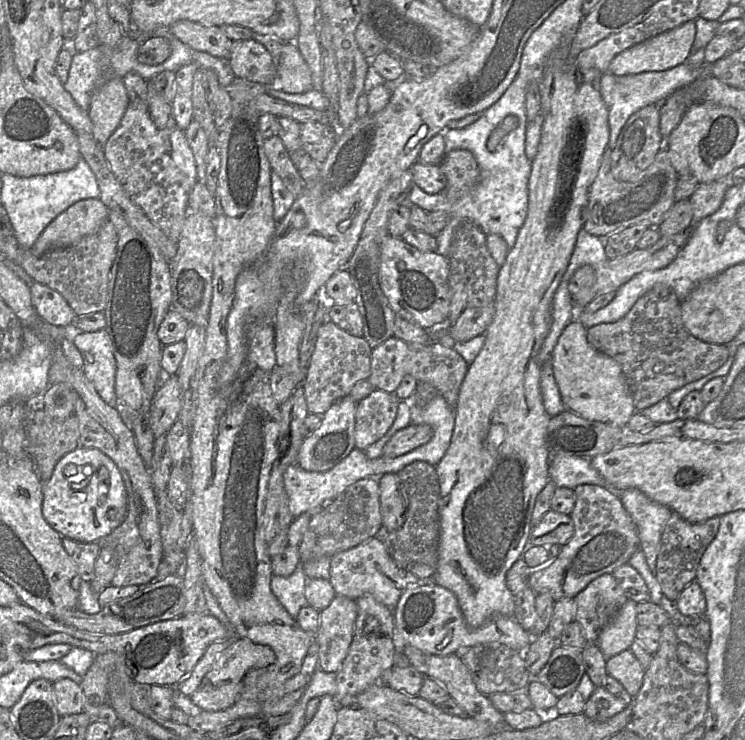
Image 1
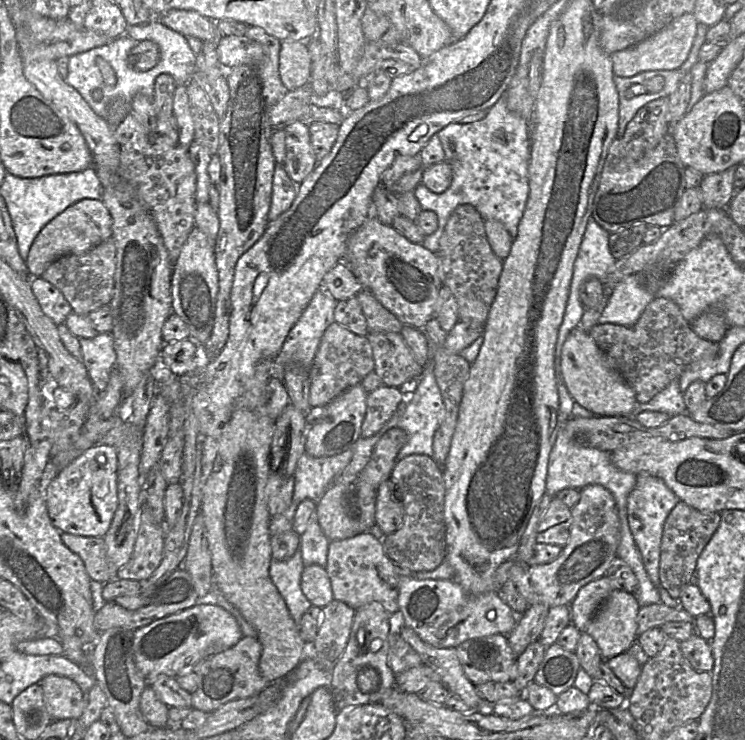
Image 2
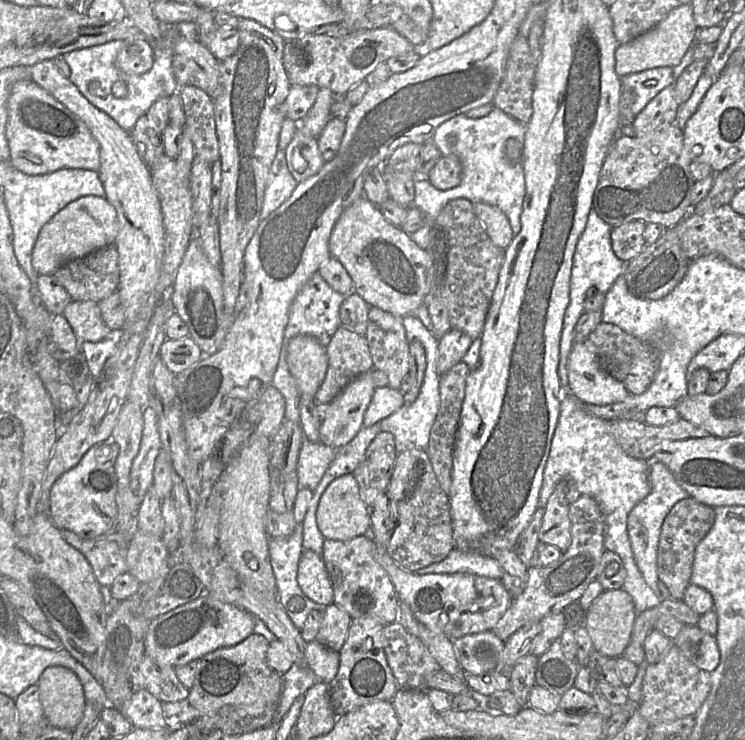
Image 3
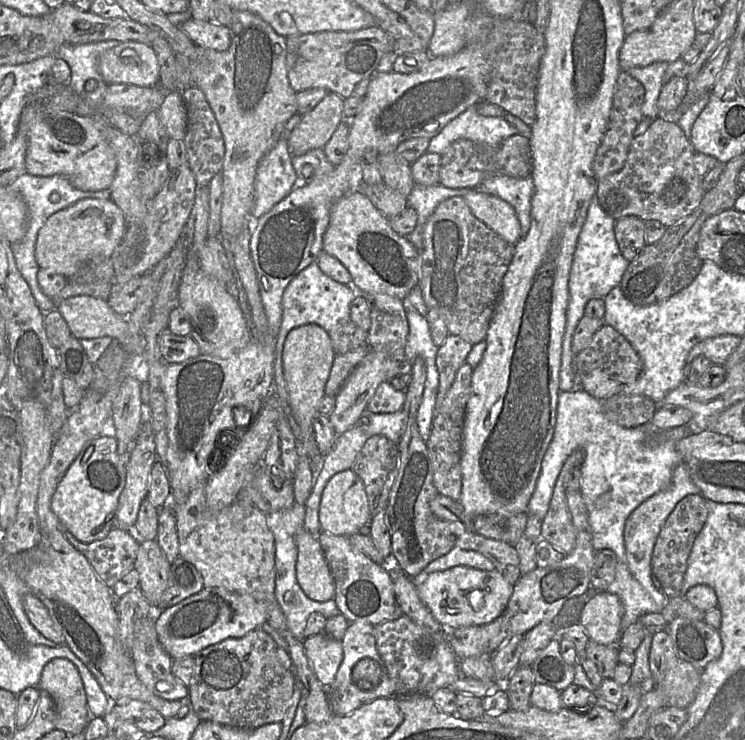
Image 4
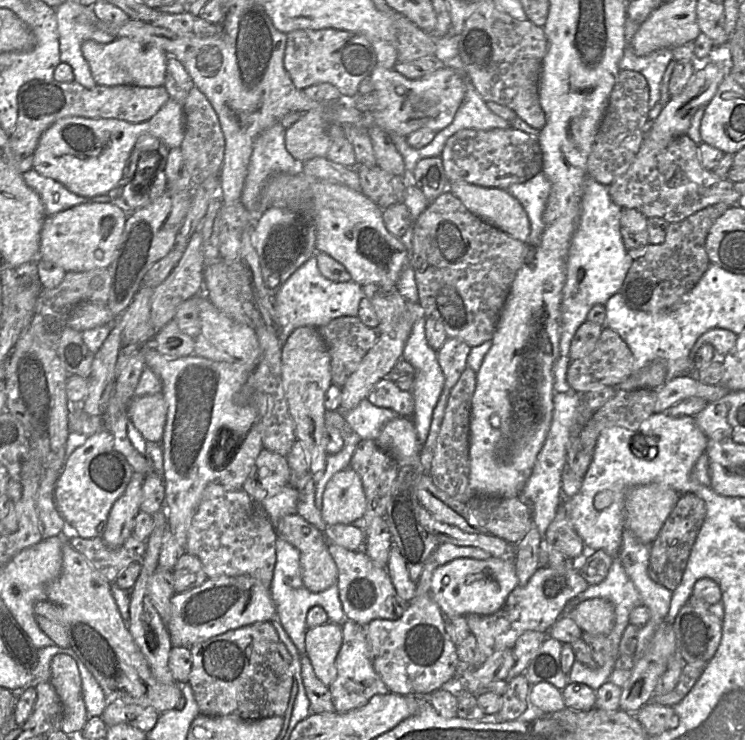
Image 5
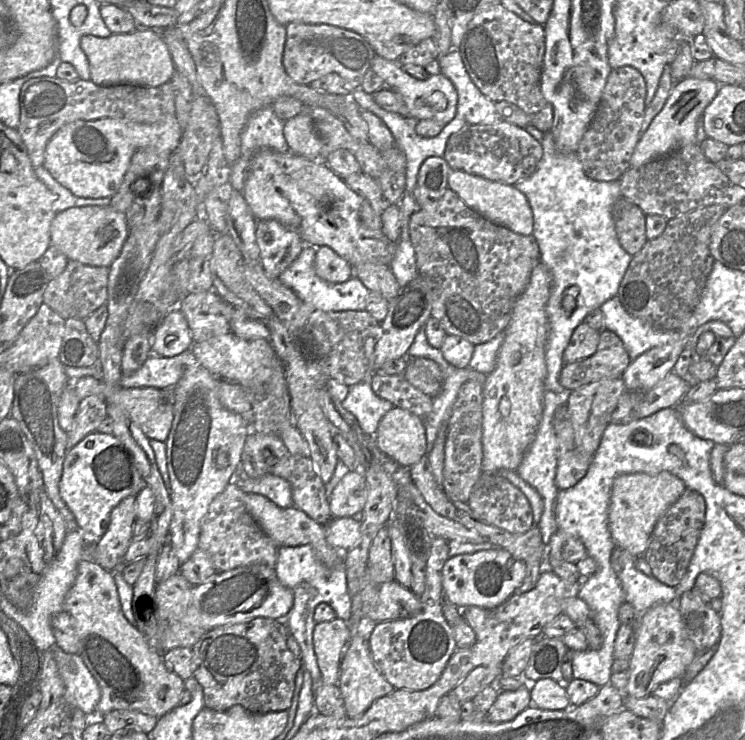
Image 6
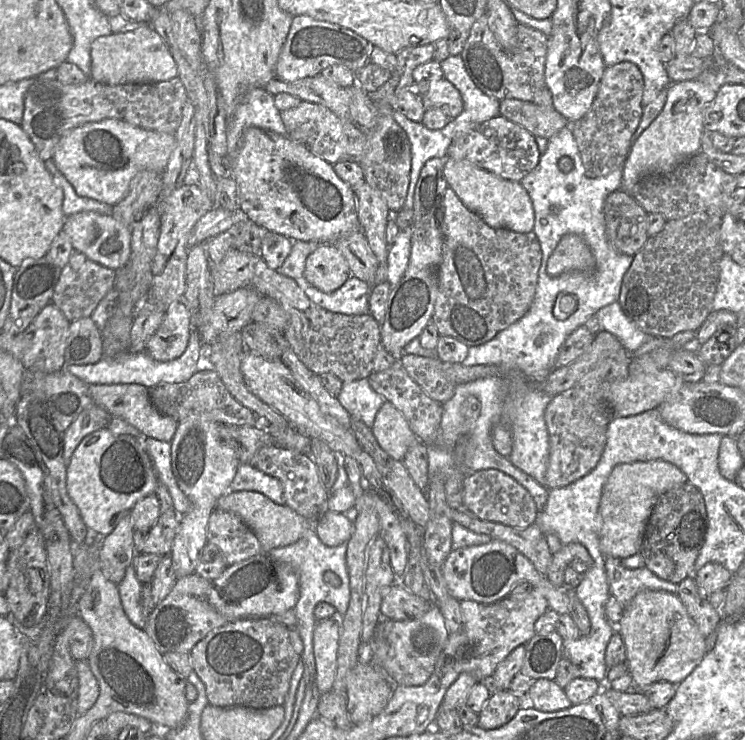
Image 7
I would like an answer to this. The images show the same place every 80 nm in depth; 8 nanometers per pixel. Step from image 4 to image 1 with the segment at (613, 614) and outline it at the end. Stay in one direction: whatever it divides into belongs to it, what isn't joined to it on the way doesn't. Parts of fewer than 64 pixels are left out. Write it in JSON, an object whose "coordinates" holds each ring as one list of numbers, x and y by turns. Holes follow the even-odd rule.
{"coordinates":[[628,599,610,623,599,634,597,645,606,659,629,650,636,640,638,627,636,602]]}

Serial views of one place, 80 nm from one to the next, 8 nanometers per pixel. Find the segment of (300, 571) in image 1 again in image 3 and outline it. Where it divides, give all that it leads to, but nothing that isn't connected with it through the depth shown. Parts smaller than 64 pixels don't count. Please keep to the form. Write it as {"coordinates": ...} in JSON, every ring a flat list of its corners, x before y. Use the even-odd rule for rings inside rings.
{"coordinates":[[302,523,296,524,293,533,284,538,271,538,269,556,276,581,278,599,298,630,304,626,313,610,323,612,326,606,310,600,297,582,298,566,303,552]]}

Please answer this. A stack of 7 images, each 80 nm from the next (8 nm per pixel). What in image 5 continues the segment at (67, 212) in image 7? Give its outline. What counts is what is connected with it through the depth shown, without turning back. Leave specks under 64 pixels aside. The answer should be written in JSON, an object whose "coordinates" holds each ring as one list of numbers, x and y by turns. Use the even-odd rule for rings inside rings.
{"coordinates":[[34,169,23,173,23,179,27,186,39,195,46,217,84,203,117,203,113,193,91,198,74,194,60,182,44,177]]}

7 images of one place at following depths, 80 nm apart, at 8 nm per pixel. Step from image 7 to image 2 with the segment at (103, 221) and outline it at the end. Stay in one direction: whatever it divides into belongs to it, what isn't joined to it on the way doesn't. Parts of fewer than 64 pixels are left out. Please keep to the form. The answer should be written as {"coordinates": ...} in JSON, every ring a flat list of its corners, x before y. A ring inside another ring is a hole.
{"coordinates":[[82,199,53,218,36,236,25,260,29,275,40,277,58,258,83,254,109,238,112,238,112,217,103,201]]}

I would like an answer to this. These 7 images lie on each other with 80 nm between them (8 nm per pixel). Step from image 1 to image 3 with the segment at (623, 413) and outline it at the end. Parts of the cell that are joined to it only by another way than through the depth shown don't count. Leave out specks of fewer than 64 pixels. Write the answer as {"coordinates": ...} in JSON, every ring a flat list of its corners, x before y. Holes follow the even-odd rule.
{"coordinates":[[575,342,568,359,568,384,571,394,583,405,608,405,624,401,629,395,626,387,605,372,585,342]]}

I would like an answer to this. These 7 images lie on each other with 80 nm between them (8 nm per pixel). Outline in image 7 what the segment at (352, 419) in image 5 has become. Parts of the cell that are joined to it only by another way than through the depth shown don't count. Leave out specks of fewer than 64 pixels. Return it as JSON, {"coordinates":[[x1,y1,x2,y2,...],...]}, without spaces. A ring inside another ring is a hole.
{"coordinates":[[369,378,343,382,337,397,351,417,361,420,370,428,373,427,377,413,385,402,371,387]]}

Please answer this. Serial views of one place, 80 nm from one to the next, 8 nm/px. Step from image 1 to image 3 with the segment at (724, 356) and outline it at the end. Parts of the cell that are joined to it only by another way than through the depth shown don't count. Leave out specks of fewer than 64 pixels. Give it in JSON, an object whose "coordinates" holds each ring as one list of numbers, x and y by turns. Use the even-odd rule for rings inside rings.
{"coordinates":[[600,323,591,332,586,344,596,356,600,367,620,381,632,395,644,393,653,382,659,369,659,352,614,324]]}

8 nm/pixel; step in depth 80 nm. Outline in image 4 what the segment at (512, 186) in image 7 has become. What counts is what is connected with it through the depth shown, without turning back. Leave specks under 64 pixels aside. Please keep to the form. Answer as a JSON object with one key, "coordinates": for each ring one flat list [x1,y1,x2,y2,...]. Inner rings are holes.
{"coordinates":[[468,189,461,195,473,215,508,243,515,245,523,236,514,208,503,199]]}

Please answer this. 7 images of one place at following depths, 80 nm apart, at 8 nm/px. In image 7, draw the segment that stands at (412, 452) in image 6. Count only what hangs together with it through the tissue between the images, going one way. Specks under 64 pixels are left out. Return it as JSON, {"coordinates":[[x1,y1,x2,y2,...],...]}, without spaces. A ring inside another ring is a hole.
{"coordinates":[[388,401,377,413,372,430,381,448,395,460,403,461,409,448,419,440,406,418]]}

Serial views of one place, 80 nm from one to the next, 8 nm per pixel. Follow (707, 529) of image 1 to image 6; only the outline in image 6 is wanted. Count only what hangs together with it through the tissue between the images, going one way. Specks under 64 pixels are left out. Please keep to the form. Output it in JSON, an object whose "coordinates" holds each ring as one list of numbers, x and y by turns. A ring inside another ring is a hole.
{"coordinates":[[687,489,661,516,650,537,643,557,649,563,653,577,670,587,676,587,685,573,697,546,706,519,706,502,697,491]]}

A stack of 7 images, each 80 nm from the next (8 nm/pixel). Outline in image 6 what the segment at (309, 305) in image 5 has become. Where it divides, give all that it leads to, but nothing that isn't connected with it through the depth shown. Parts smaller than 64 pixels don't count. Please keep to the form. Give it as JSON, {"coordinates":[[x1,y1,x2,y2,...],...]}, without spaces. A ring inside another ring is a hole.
{"coordinates":[[306,245,297,259,279,276,280,281,306,304,325,312,364,311,370,291,357,277,344,283,333,284,317,276,314,268,316,248]]}

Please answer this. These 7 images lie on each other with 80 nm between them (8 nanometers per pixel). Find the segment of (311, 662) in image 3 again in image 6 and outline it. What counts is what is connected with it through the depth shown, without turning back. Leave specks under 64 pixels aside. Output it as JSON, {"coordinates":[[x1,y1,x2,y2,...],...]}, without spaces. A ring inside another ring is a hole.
{"coordinates":[[337,617,315,624,312,645,323,684,337,685,341,658,350,637,349,624]]}

